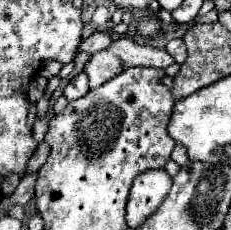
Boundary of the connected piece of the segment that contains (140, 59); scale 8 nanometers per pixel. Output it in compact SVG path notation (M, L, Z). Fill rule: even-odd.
M119 38L105 48L105 52L97 52L89 58L85 64L85 74L89 76L89 86L97 88L131 66L167 68L171 64L173 58L165 50L135 44L129 38Z

